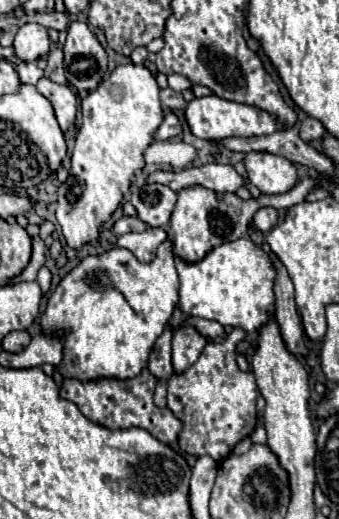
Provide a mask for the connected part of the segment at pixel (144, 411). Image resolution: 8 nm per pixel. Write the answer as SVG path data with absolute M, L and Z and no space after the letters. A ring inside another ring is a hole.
M144 368L138 376L134 376L130 380L98 378L98 380L82 382L82 380L64 378L60 396L64 400L74 402L86 418L90 418L92 422L96 422L100 426L106 426L106 428L140 426L140 428L148 430L160 442L172 444L180 436L182 420L178 416L174 416L172 412L168 412L168 408L158 408L154 404L154 388L156 388L156 378L148 372L148 368Z

